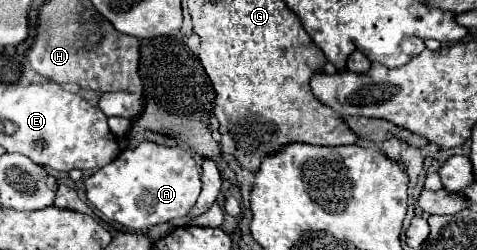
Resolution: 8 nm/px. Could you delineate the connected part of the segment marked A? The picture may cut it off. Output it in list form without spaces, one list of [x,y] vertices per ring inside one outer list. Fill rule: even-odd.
[[[141,143],[133,151],[119,153],[109,165],[87,177],[85,187],[89,203],[103,219],[113,221],[127,231],[145,231],[187,215],[201,193],[201,179],[197,163],[189,151],[181,147]]]

